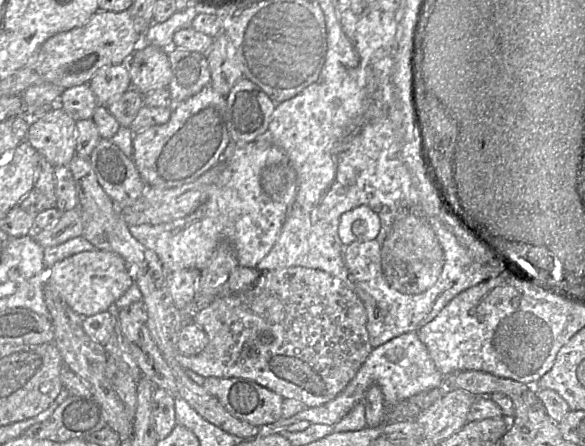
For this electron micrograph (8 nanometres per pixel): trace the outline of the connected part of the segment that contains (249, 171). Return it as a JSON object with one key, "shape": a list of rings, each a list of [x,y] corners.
{"shape":[[[266,132],[249,143],[229,142],[219,163],[223,165],[219,178],[212,183],[206,200],[193,213],[166,223],[128,226],[131,235],[155,253],[165,271],[166,280],[167,273],[183,271],[187,267],[197,267],[201,272],[222,240],[228,240],[234,246],[239,266],[255,268],[280,235],[297,195],[296,172],[286,154],[272,143]]]}

